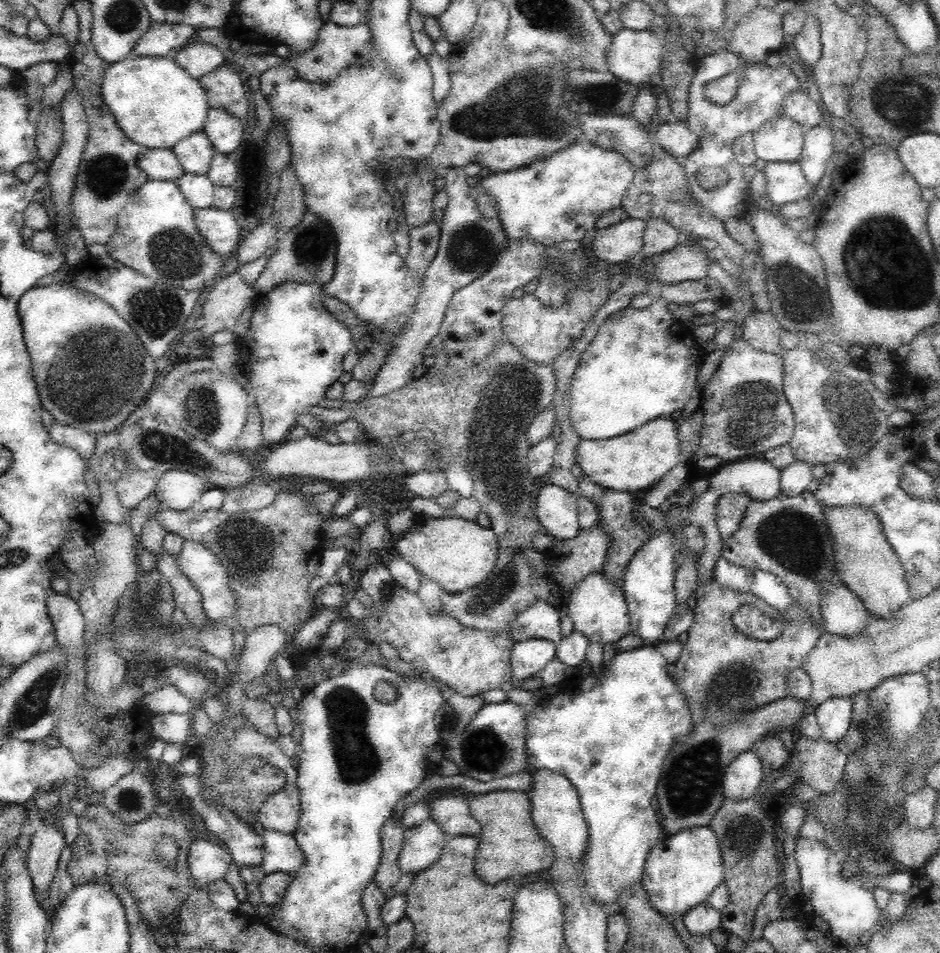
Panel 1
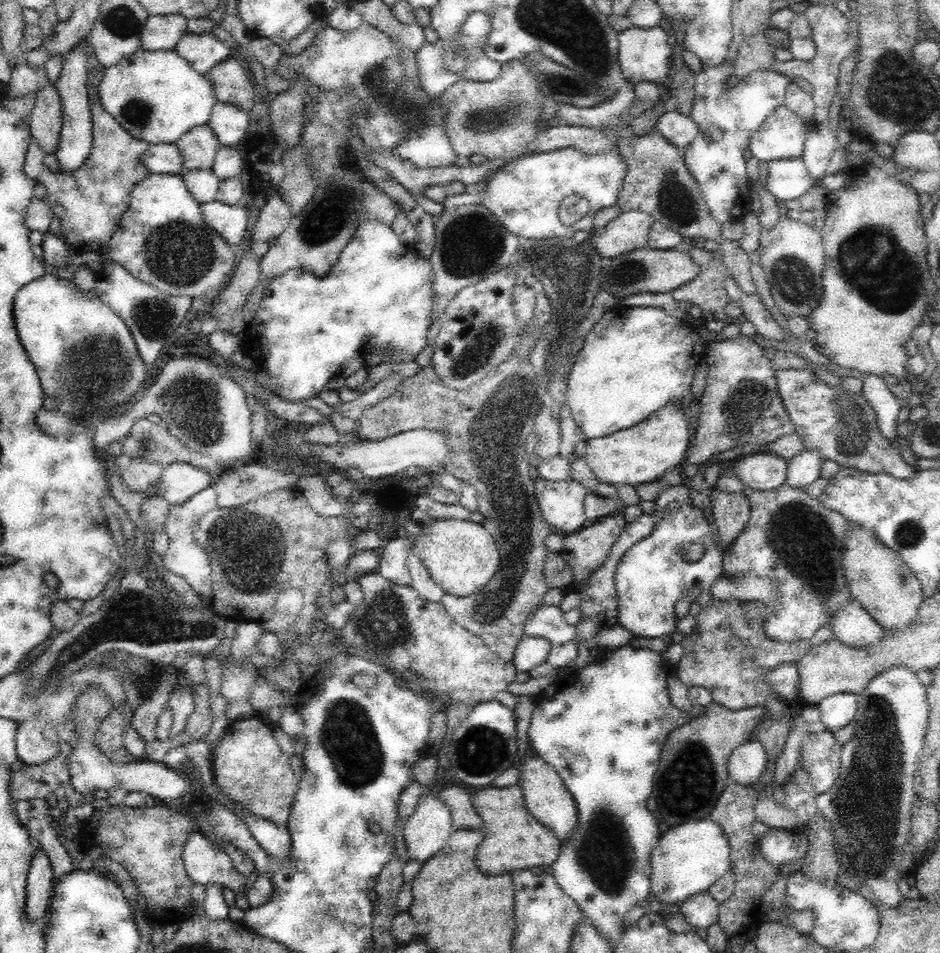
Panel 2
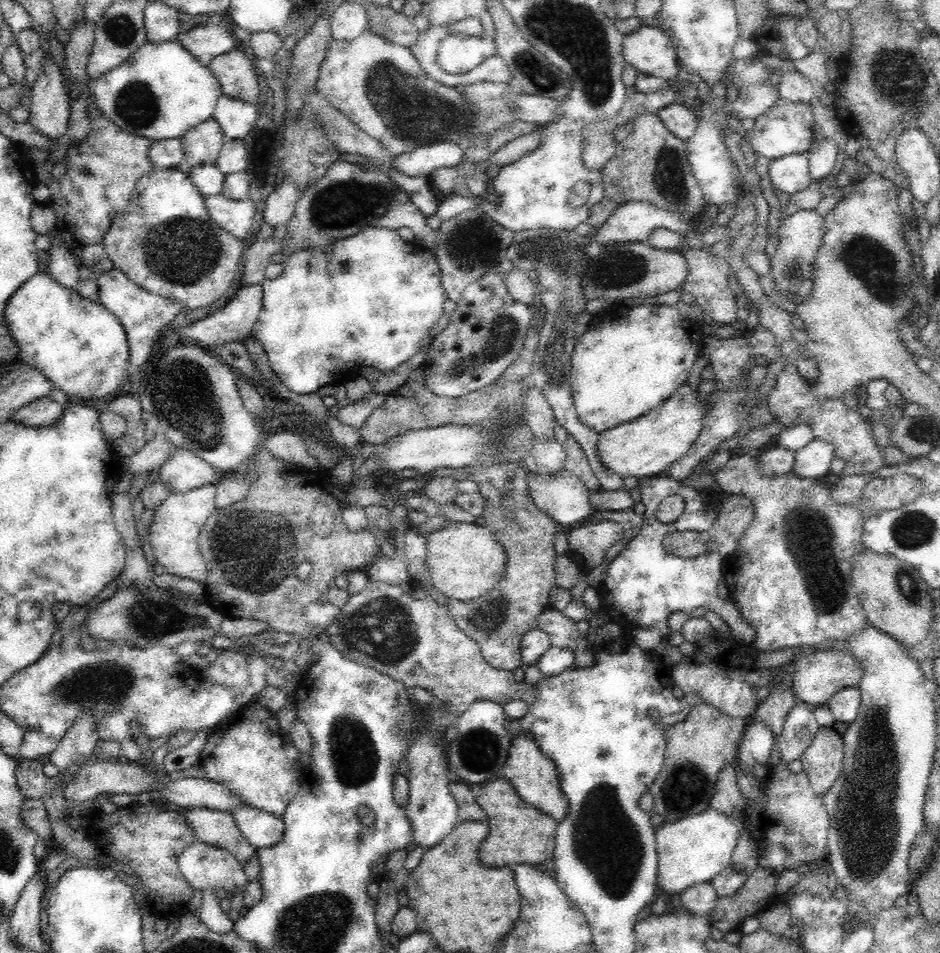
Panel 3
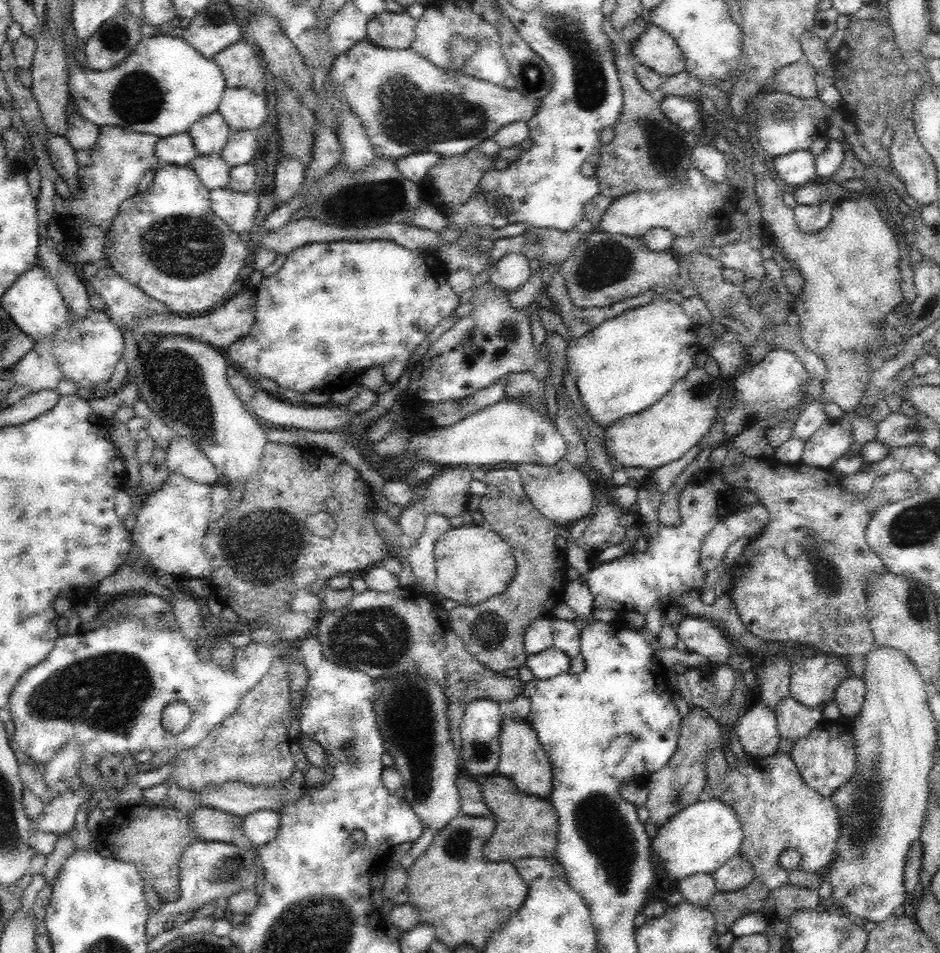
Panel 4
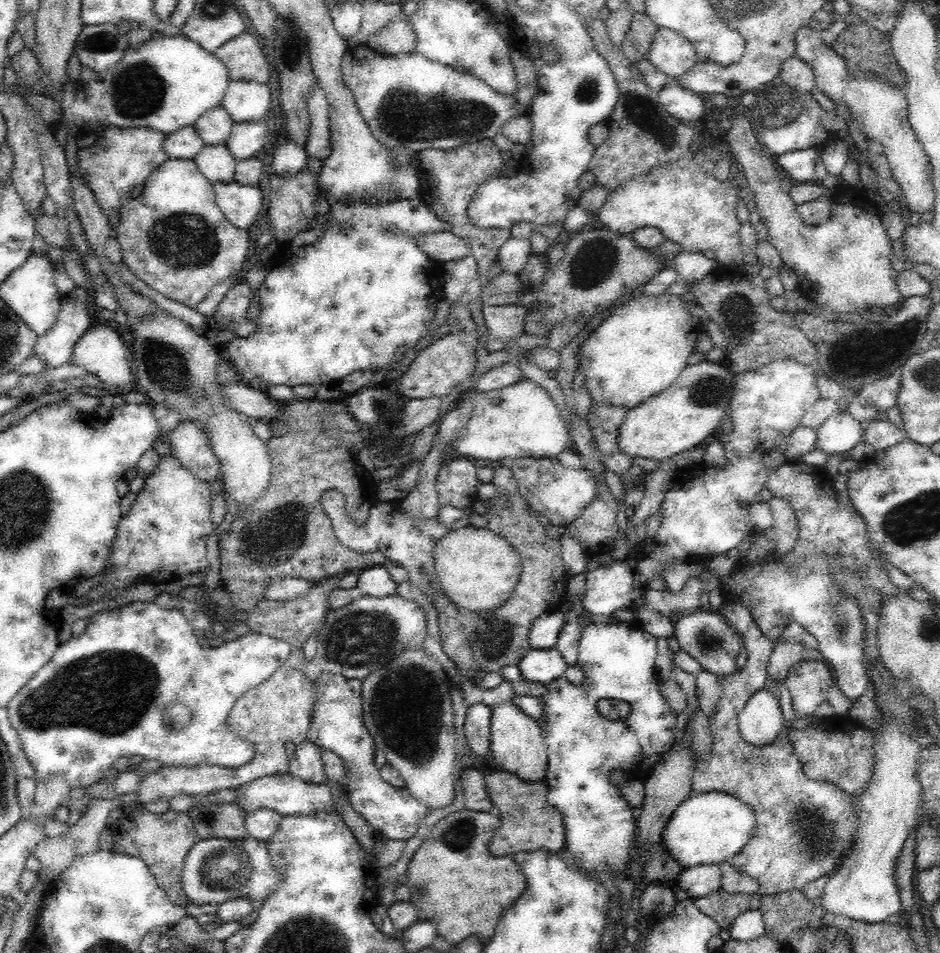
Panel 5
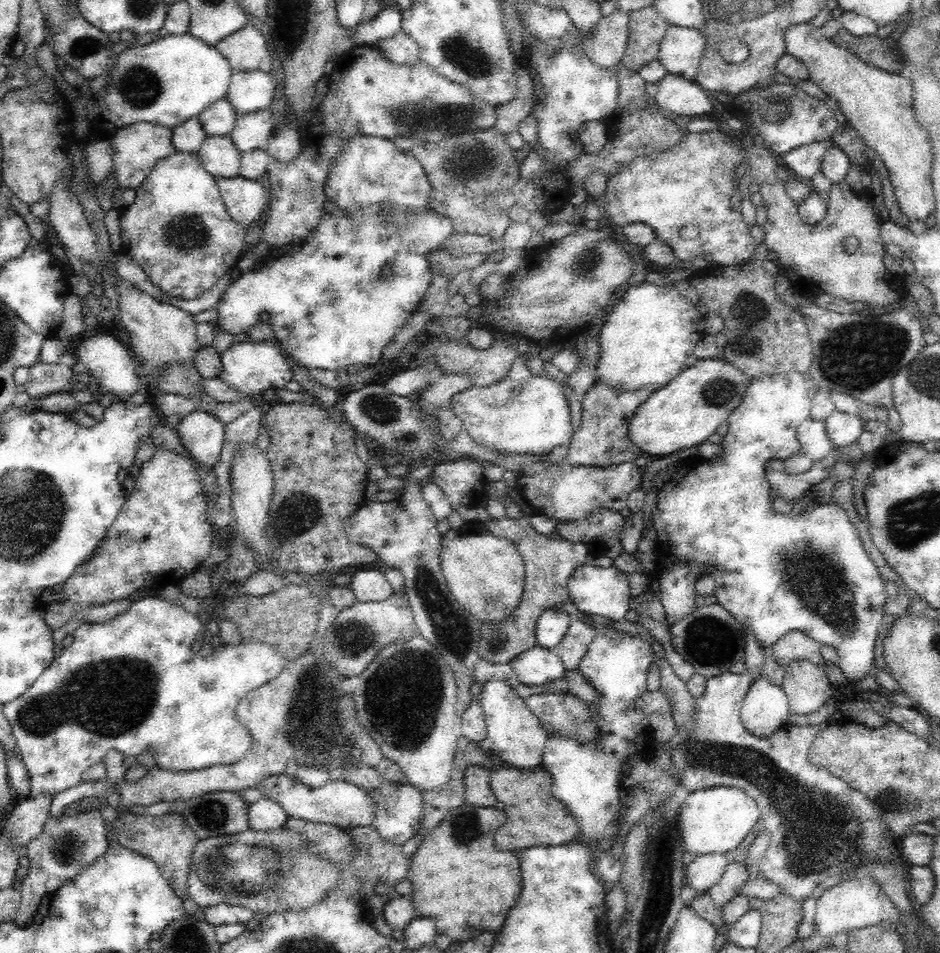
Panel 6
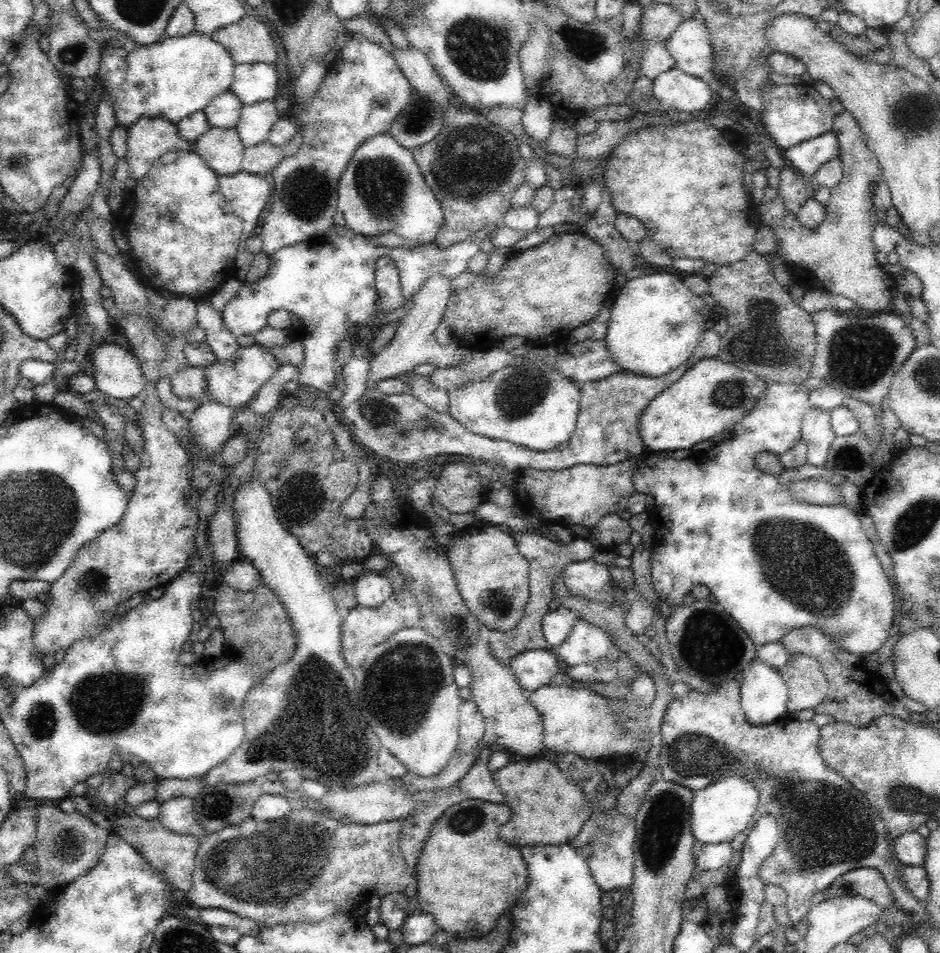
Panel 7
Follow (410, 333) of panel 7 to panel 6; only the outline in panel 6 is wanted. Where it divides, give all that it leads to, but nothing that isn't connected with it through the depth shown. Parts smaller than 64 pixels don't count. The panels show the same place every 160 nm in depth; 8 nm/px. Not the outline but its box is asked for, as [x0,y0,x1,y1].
[434,339,518,388]

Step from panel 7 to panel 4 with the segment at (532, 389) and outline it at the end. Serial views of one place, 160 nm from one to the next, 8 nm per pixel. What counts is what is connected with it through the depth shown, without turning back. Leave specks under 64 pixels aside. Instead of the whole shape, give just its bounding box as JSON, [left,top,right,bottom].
[406,399,567,466]

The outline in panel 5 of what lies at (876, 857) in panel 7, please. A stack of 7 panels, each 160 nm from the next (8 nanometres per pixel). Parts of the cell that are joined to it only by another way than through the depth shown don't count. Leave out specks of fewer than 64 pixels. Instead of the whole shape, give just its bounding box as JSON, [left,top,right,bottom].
[691,596,859,896]

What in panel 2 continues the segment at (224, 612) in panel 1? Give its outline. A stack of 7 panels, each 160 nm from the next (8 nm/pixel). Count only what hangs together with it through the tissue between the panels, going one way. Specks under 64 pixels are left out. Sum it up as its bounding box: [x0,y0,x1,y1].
[158,487,217,607]

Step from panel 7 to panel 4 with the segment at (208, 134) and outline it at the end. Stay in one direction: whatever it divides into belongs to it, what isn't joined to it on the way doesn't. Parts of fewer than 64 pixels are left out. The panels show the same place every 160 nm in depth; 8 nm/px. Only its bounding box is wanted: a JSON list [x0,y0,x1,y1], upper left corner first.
[189,154,231,190]

